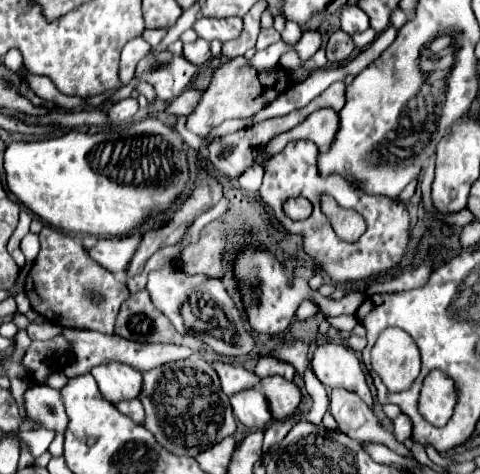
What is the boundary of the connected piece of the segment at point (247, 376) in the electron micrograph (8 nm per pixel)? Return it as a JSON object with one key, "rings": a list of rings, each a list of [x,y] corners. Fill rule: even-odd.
{"rings":[[[216,362],[214,370],[220,378],[224,394],[228,394],[228,396],[232,396],[244,388],[258,388],[258,384],[260,384],[260,378],[256,374],[248,372],[244,366],[232,366],[226,362]]]}

